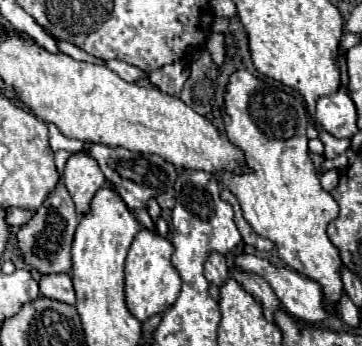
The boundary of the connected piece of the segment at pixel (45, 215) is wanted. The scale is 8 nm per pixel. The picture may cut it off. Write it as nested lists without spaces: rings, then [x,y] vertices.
[[[57,150],[55,152],[55,166],[57,166],[57,172],[59,172],[59,182],[47,194],[43,206],[35,212],[33,220],[17,232],[17,252],[39,274],[69,272],[71,270],[71,242],[73,242],[73,234],[75,234],[75,228],[77,228],[77,214],[75,214],[75,206],[73,206],[71,196],[69,196],[69,192],[65,188],[65,182],[63,182],[63,168],[65,168],[65,162],[67,162],[69,156],[71,154],[67,150]]]

